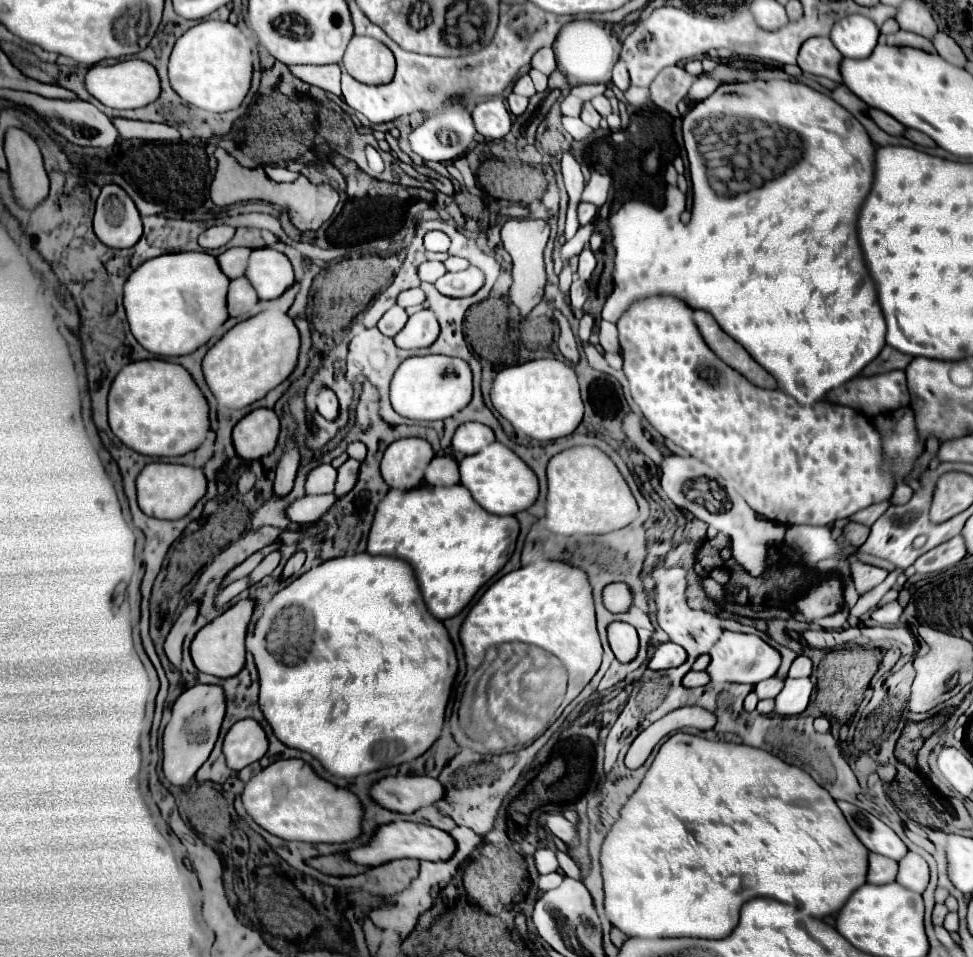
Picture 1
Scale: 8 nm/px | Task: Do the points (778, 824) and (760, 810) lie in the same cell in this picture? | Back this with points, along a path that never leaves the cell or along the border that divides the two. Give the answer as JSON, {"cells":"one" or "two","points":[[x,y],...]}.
{"cells":"one","points":[[772,815]]}

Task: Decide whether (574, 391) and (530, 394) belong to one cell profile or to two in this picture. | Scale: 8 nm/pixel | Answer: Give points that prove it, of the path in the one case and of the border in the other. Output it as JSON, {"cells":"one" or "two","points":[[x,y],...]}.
{"cells":"one","points":[[542,382]]}

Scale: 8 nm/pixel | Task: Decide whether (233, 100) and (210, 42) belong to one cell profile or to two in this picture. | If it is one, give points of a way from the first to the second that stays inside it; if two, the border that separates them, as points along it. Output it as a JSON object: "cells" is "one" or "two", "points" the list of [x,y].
{"cells":"one","points":[[221,71]]}

